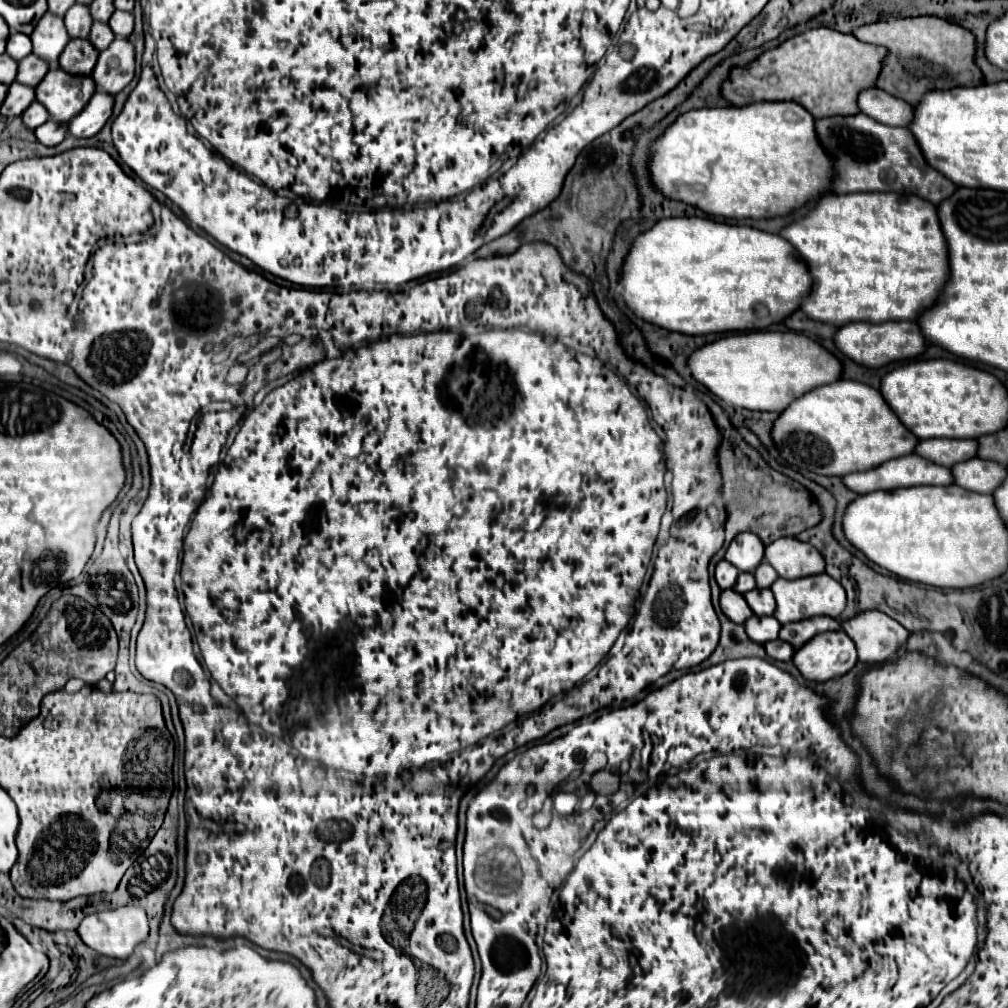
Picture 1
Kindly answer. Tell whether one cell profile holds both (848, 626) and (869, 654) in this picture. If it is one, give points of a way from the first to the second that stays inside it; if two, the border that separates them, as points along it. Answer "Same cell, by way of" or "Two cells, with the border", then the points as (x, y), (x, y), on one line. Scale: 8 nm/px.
Same cell, by way of (857, 639)

